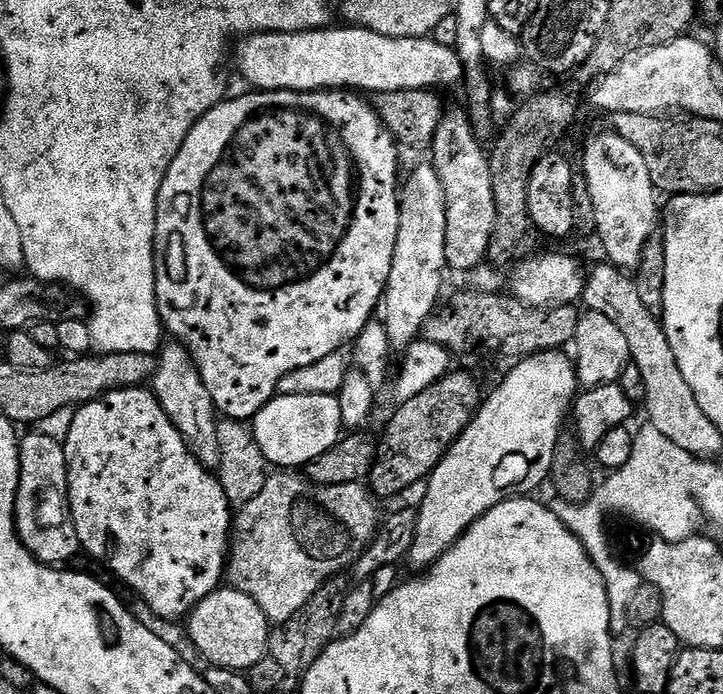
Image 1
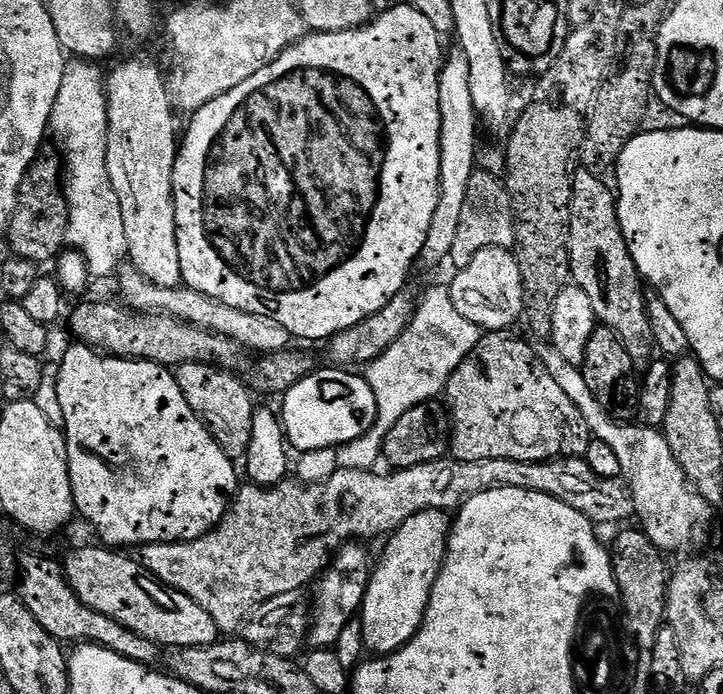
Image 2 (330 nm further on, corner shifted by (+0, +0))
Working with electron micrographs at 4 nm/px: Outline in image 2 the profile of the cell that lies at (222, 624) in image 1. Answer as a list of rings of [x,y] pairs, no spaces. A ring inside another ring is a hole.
[[[108,546],[99,547],[80,548],[70,553],[68,561],[62,564],[69,588],[87,608],[106,614],[106,618],[142,638],[153,640],[155,644],[169,644],[172,650],[201,648],[217,643],[216,623],[210,614],[206,614],[206,610],[202,610],[202,606],[198,606],[198,602],[161,584],[144,569],[139,559],[132,557],[131,560],[128,554],[121,554]]]

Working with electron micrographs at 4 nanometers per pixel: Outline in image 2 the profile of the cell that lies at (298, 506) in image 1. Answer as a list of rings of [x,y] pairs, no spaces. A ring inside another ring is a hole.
[[[445,458],[426,462],[422,466],[392,470],[387,473],[389,476],[379,476],[377,472],[337,467],[336,473],[320,484],[305,484],[288,478],[272,487],[241,487],[228,505],[224,519],[211,532],[196,540],[181,540],[174,544],[145,544],[139,549],[138,559],[144,569],[161,584],[198,602],[198,606],[202,606],[202,610],[210,614],[221,633],[236,634],[241,631],[245,619],[256,609],[257,604],[278,598],[282,594],[299,593],[303,584],[311,585],[345,544],[368,542],[364,540],[371,536],[391,534],[402,526],[402,522],[406,522],[406,518],[419,512],[459,509],[461,504],[471,496],[477,496],[479,492],[495,488],[517,488],[550,494],[581,512],[596,526],[616,524],[633,515],[631,494],[624,480],[611,480],[594,474],[594,470],[590,470],[587,460],[583,458],[557,458],[542,462],[518,462],[510,458],[462,462],[455,458]]]

